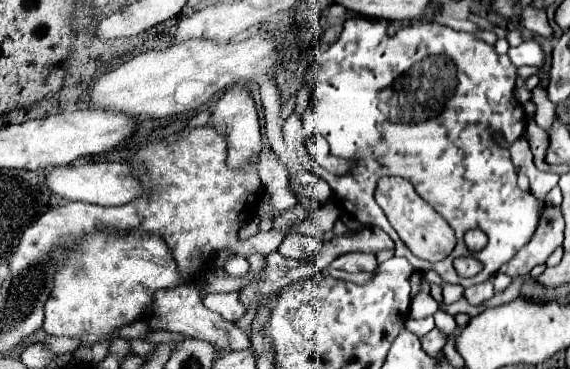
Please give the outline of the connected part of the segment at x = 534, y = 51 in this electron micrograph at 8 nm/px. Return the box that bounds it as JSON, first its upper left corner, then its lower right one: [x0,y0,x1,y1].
[509,38,545,70]

